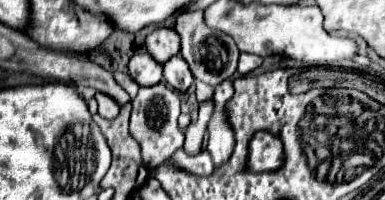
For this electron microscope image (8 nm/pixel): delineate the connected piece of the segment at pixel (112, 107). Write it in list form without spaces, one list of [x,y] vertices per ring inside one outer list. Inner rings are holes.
[[[95,94],[95,100],[99,104],[101,118],[115,118],[119,114],[119,104],[113,98],[107,98],[105,94]]]

